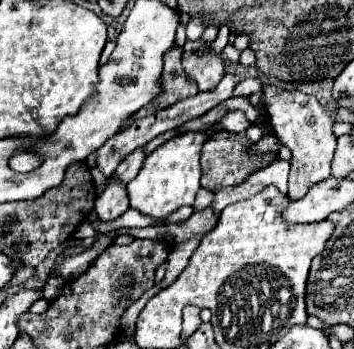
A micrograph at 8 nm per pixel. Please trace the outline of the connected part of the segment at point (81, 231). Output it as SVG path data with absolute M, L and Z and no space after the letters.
M85 222L85 224L81 224L79 228L77 228L77 232L73 234L73 238L79 238L79 240L89 240L89 238L98 238L101 236L97 233L97 230L89 224L89 222Z

